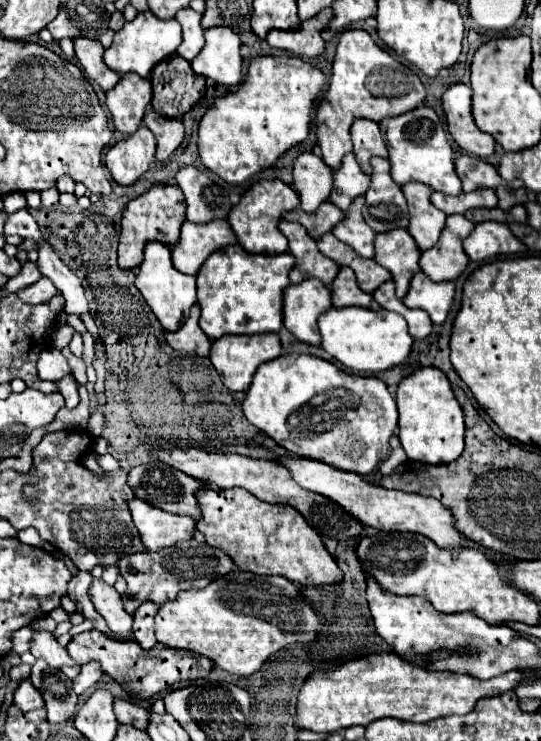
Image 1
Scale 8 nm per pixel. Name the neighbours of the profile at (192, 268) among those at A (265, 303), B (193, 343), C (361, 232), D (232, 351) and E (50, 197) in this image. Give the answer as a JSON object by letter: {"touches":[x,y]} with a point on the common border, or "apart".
{"A":{"touches":[211,255]},"B":"apart","C":"apart","D":"apart","E":"apart"}

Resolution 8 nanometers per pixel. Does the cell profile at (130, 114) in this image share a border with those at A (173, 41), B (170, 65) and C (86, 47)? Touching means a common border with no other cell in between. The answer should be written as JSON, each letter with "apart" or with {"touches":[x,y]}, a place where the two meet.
{"A":{"touches":[136,73]},"B":{"touches":[151,90]},"C":{"touches":[116,84]}}

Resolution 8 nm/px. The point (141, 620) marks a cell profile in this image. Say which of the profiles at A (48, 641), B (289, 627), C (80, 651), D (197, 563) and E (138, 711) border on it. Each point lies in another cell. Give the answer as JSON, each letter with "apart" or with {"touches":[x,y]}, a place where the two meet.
{"A":"apart","B":{"touches":[154,624]},"C":{"touches":[142,646]},"D":{"touches":[146,602]},"E":"apart"}

